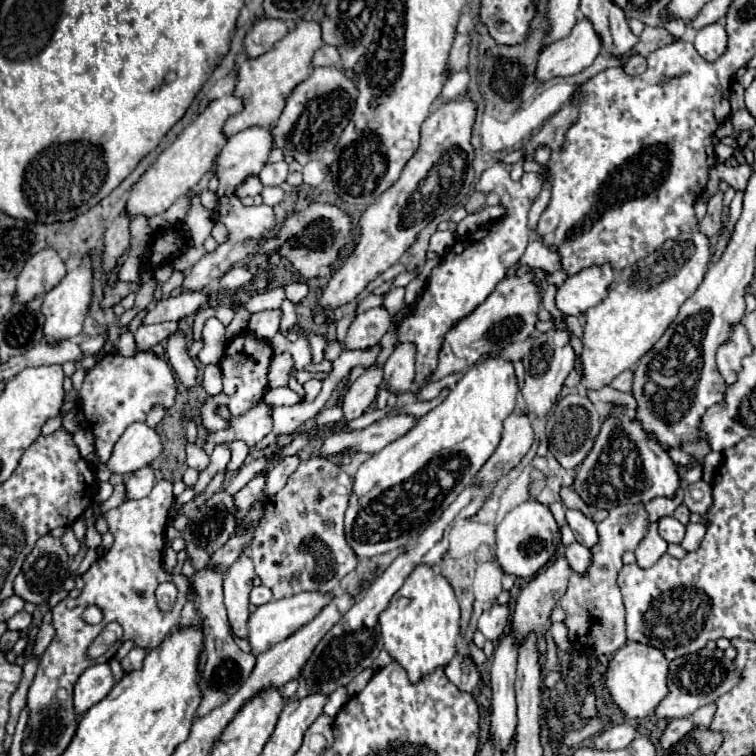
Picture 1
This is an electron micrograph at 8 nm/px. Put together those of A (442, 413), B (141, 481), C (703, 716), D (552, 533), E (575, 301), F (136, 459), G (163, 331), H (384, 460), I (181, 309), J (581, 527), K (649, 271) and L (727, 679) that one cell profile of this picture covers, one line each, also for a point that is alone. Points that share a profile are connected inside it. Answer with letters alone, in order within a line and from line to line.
A H
B
C
D
E
F
G
I
J
K
L

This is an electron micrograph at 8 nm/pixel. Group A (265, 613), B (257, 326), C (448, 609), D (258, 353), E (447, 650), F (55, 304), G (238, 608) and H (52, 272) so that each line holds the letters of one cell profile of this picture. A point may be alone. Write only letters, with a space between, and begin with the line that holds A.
A
B
C E
D
F
G
H

